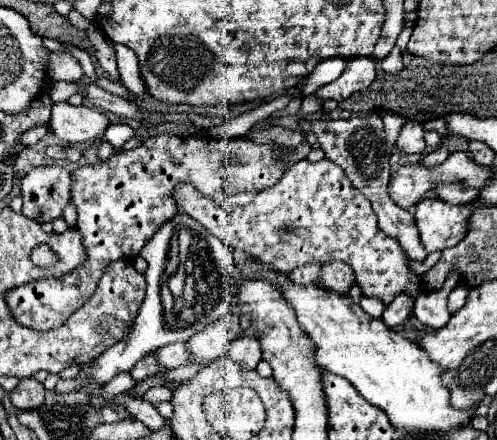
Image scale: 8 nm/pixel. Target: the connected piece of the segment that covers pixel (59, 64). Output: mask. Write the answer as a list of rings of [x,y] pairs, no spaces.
[[[51,51],[47,73],[53,81],[79,81],[83,79],[83,69],[79,61],[69,51]]]

